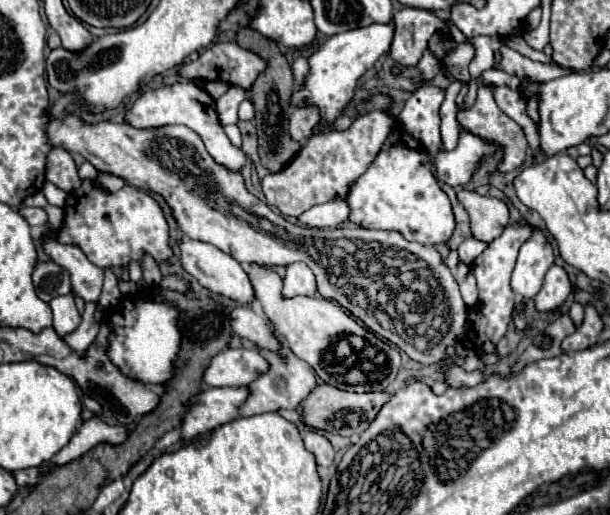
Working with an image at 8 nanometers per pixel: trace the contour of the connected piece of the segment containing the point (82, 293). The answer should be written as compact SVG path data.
M55 237L45 239L45 251L49 257L69 271L71 275L71 293L81 297L85 303L97 303L103 287L103 269L93 265L79 247L61 245Z

